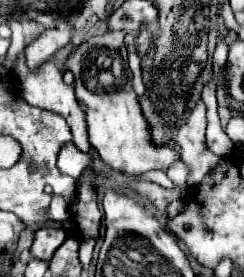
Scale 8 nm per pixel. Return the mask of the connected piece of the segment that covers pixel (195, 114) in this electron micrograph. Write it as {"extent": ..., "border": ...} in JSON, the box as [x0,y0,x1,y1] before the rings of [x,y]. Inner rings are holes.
{"extent":[177,103,223,187],"border":[[[197,103],[195,109],[189,113],[189,119],[177,131],[177,145],[183,163],[191,169],[187,177],[187,185],[195,187],[201,179],[213,171],[223,157],[213,154],[207,149],[206,141],[207,117],[205,117],[205,103]]]}

